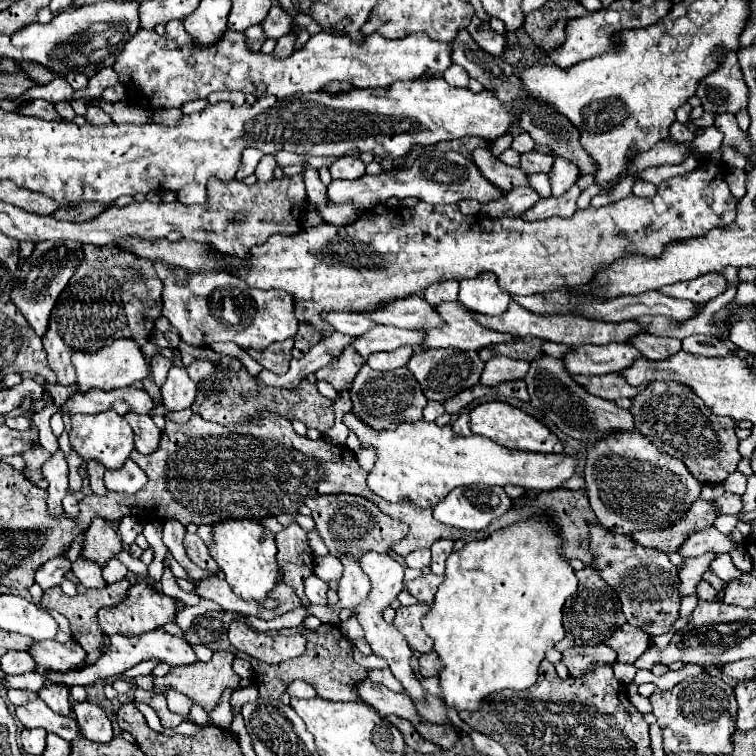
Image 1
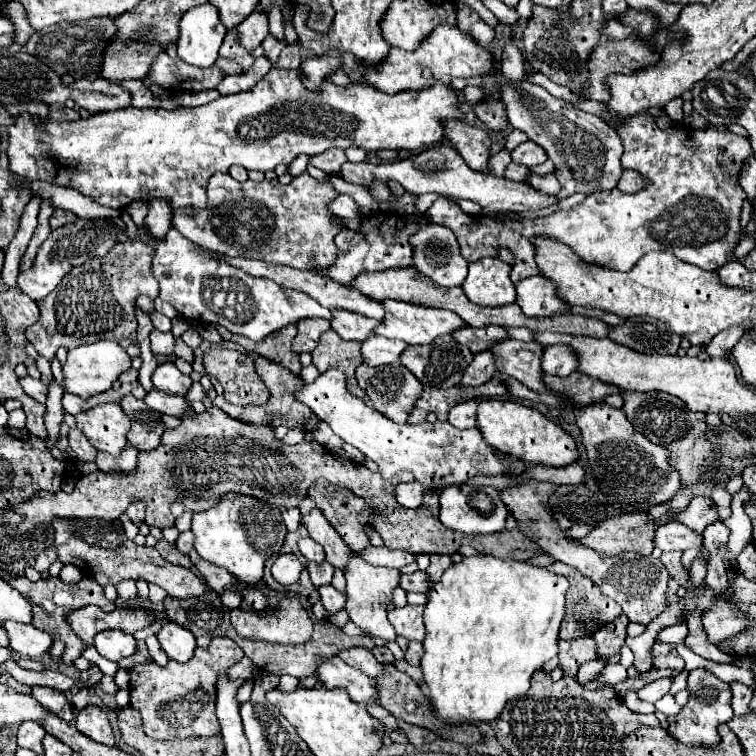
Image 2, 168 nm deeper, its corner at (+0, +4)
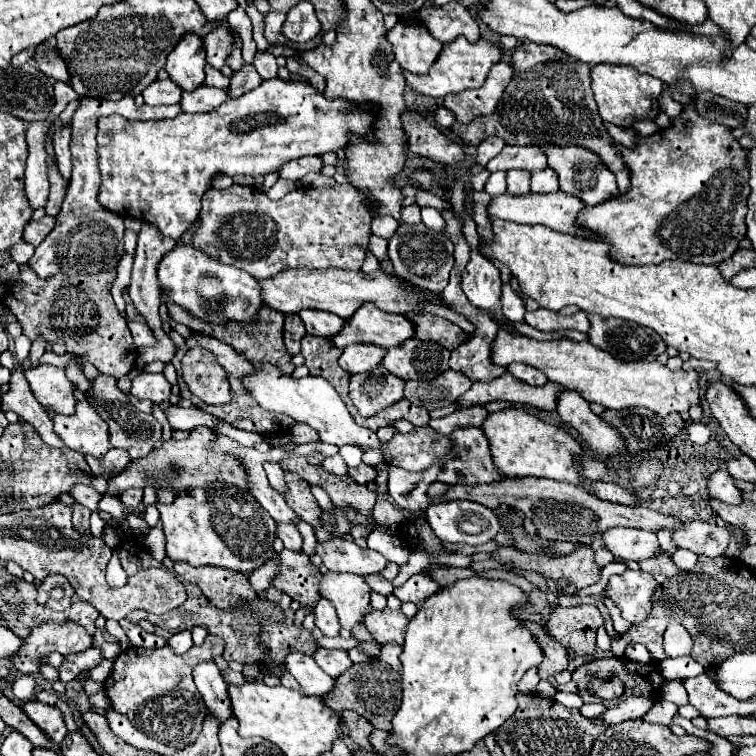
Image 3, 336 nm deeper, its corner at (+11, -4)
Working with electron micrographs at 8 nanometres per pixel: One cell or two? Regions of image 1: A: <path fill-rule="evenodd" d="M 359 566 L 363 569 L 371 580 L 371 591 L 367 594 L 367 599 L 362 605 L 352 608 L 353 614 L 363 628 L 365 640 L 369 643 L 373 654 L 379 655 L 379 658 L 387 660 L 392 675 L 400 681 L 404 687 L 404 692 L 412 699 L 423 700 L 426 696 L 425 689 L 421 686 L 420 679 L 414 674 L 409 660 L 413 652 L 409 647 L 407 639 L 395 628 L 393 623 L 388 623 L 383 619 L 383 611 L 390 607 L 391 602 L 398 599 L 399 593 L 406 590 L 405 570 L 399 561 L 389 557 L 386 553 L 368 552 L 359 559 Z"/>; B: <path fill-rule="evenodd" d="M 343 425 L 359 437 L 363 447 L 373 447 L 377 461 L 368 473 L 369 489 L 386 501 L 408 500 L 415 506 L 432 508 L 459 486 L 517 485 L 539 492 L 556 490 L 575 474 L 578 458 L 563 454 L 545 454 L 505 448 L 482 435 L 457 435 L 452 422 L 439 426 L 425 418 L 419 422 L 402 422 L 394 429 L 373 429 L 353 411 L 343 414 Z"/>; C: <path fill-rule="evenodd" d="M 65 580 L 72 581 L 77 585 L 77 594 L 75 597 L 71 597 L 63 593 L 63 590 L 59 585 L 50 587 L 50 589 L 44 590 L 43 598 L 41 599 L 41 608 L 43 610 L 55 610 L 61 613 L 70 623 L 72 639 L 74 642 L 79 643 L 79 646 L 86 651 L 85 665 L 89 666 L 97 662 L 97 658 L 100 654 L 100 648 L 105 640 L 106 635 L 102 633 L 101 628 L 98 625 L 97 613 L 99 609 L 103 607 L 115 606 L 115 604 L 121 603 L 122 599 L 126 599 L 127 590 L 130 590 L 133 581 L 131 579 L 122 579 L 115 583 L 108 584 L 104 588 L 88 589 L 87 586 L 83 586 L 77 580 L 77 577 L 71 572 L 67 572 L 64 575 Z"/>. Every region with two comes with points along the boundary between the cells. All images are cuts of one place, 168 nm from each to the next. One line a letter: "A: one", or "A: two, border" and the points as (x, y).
A: one
B: one
C: one

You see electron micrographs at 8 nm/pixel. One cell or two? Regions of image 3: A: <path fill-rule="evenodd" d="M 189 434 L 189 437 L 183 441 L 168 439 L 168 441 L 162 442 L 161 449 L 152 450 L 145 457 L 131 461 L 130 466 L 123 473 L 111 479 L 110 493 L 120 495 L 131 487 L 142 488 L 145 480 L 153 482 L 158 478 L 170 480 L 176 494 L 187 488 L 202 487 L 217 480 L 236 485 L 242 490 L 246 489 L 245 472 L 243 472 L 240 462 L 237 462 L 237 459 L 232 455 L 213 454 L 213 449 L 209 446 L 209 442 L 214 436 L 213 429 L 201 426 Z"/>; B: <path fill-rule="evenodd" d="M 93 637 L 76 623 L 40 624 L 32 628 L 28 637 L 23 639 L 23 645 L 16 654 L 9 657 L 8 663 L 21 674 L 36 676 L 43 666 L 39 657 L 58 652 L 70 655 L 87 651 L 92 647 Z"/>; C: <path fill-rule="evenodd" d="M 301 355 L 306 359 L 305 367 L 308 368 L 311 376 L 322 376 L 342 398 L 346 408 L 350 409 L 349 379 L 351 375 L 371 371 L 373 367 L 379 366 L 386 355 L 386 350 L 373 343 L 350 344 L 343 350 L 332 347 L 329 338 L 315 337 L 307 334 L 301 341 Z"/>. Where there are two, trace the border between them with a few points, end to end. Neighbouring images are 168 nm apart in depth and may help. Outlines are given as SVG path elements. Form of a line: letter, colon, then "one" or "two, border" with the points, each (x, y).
A: one
B: one
C: two, border (343, 350), (339, 355), (338, 363), (351, 374)

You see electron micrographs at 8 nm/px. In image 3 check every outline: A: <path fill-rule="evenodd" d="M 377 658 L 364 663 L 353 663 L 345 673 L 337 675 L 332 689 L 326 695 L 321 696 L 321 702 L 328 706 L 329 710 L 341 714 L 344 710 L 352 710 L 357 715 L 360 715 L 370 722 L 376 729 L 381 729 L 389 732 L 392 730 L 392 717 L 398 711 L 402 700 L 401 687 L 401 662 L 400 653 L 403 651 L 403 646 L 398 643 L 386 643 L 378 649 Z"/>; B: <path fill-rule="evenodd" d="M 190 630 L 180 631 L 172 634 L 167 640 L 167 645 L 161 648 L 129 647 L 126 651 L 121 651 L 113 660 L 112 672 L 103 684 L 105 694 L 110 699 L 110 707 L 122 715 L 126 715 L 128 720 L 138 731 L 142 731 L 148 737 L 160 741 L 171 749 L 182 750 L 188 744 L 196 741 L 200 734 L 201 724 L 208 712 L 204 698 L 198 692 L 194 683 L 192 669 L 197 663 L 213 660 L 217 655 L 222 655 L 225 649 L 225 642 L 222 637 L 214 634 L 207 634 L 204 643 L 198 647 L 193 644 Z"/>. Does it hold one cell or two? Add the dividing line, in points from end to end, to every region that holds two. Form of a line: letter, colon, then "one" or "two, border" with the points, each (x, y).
A: two, border (376, 658), (384, 660), (399, 671)
B: two, border (167, 644), (178, 654), (184, 652), (193, 644)

